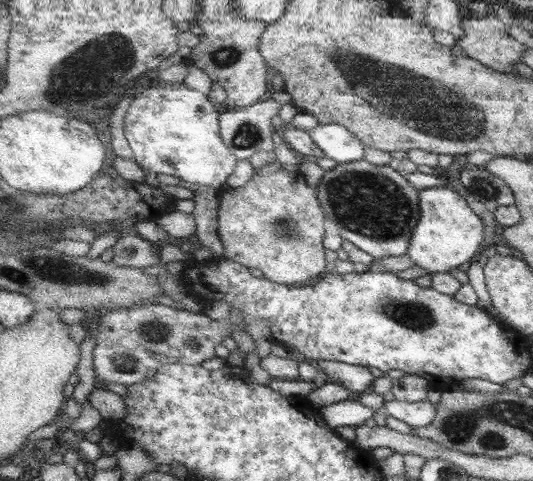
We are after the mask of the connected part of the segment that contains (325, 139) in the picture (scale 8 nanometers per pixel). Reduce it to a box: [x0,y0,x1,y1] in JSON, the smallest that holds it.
[310,124,365,164]

